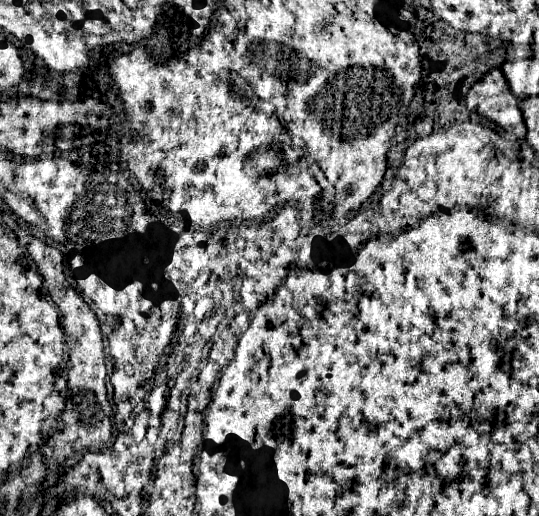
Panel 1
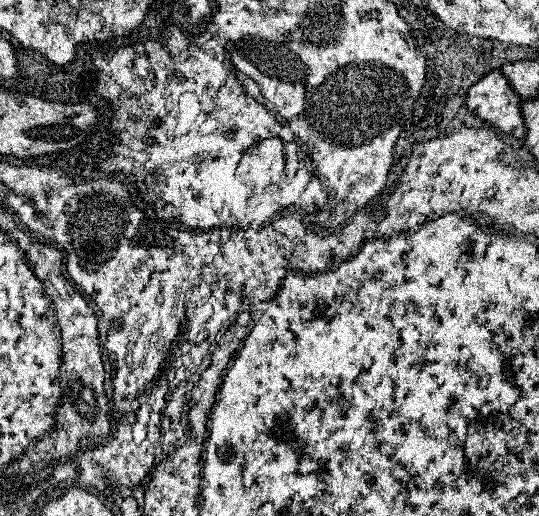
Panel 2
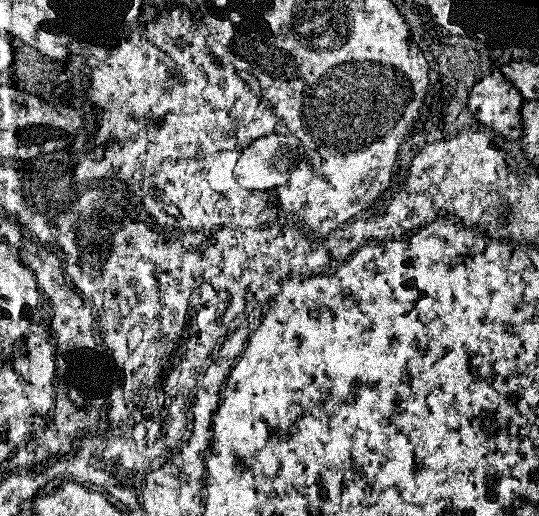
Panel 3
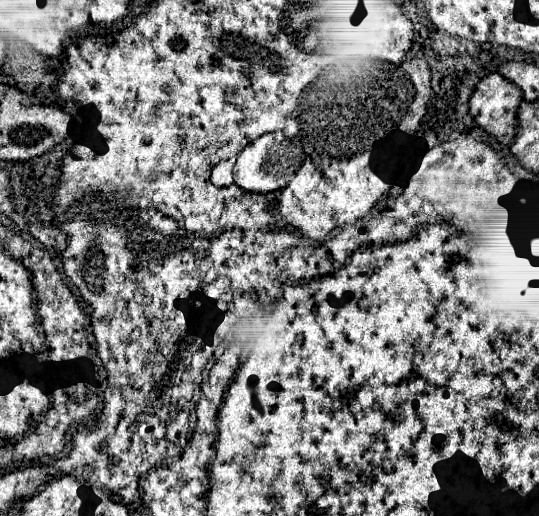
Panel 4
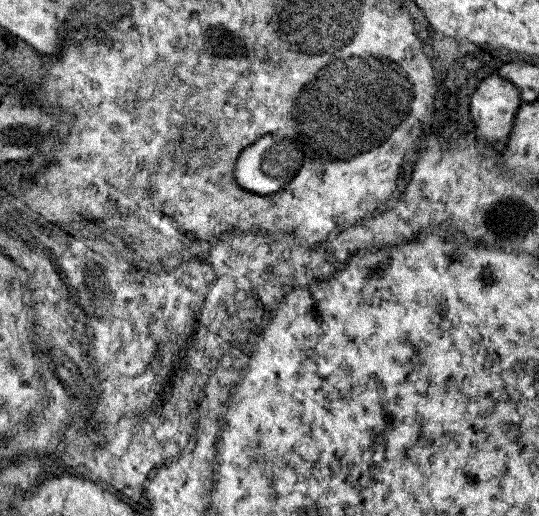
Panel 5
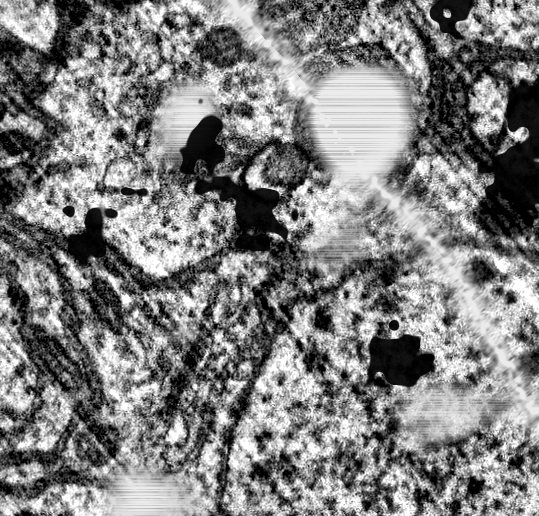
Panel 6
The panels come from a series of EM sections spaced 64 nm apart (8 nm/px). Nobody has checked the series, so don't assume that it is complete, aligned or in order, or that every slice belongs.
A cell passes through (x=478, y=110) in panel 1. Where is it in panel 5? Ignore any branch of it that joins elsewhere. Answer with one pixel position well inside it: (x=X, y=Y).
(x=495, y=104)

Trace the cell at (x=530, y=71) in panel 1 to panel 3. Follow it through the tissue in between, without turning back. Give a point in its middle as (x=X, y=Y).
(x=531, y=78)

